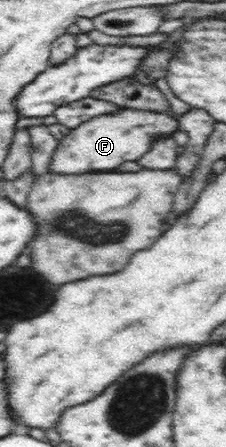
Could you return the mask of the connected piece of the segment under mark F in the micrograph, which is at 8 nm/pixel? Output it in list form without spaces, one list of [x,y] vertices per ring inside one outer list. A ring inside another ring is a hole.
[[[126,109],[122,113],[98,116],[80,124],[80,127],[70,129],[62,140],[58,140],[58,146],[48,163],[48,173],[71,176],[113,171],[122,163],[137,161],[148,152],[148,148],[152,148],[156,139],[172,136],[176,130],[178,120],[166,113],[150,110]]]

